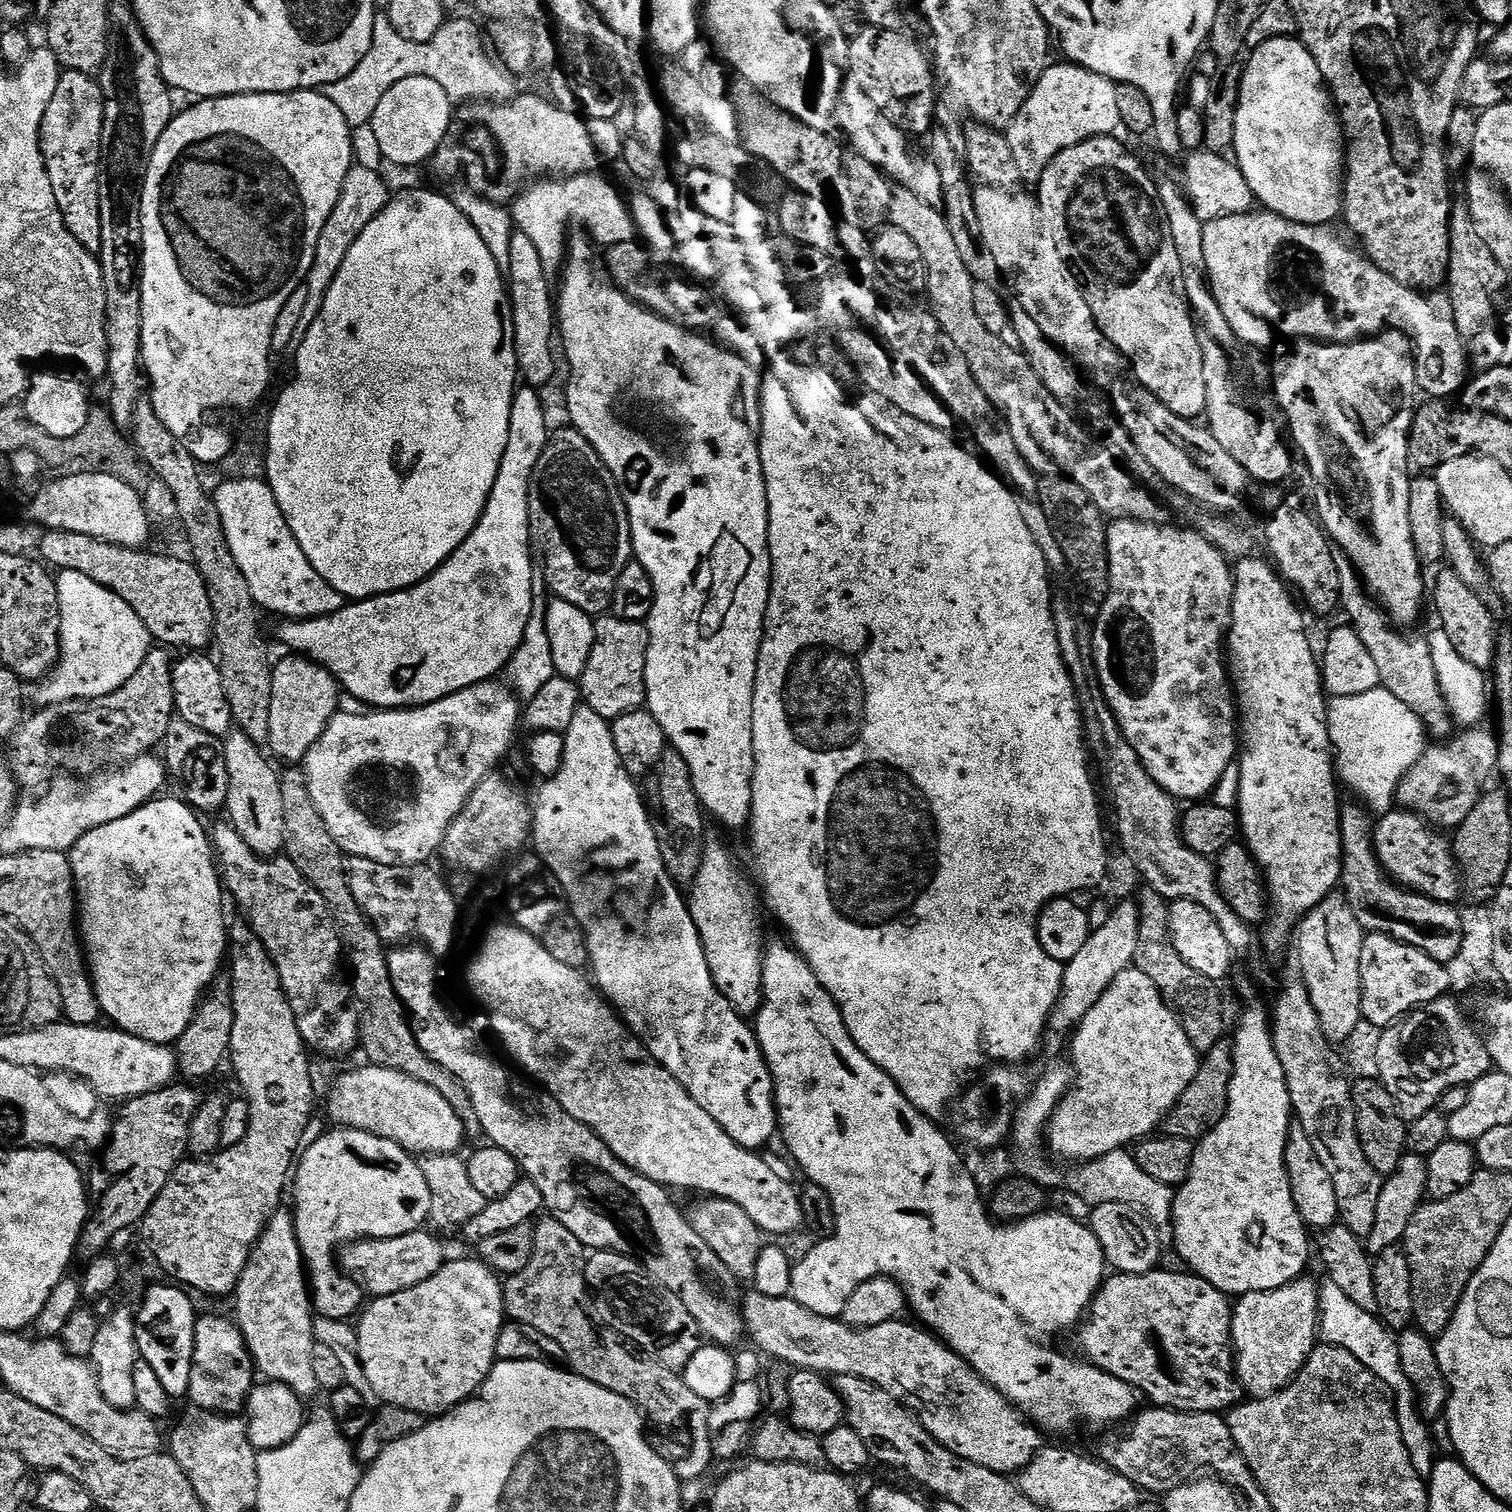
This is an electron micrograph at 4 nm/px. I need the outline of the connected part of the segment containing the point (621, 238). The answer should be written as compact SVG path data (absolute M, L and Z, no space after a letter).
M596 175L537 179L529 183L511 201L512 216L507 212L509 210L507 207L496 204L493 200L483 200L481 196L476 196L467 190L451 193L450 198L456 203L458 210L462 210L470 226L478 230L482 242L486 244L486 250L490 250L490 254L498 262L507 261L510 254L510 238L515 228L515 231L526 234L526 238L534 242L534 247L538 250L538 258L541 259L544 271L548 274L554 273L555 268L557 271L561 267L562 257L566 252L564 231L567 230L568 224L577 224L578 227L585 228L580 230L587 233L597 245L600 243L604 244L603 246L621 244L627 240L635 241L636 228L645 236L643 239L649 245L660 244L667 238L668 228L664 225L664 216L650 197L634 197L631 212L627 202L606 181Z

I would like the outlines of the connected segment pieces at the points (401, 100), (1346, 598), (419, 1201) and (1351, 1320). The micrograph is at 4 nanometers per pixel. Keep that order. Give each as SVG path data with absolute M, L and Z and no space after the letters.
M426 77L402 78L402 82L390 86L390 90L382 94L370 125L378 138L383 159L388 164L401 164L408 168L411 164L422 163L423 160L425 163L431 157L442 142L453 118L454 101L436 82Z
M1334 551L1334 566L1338 566L1340 608L1352 619L1349 620L1350 627L1358 634L1362 646L1370 650L1370 658L1374 658L1374 666L1378 666L1380 687L1390 690L1390 694L1394 694L1394 698L1398 698L1398 702L1402 702L1405 709L1420 720L1427 733L1433 737L1440 736L1436 738L1447 737L1453 731L1454 721L1438 682L1431 641L1420 634L1400 633L1403 631L1388 619L1387 612L1368 595L1356 574L1356 567L1348 561L1345 552Z
M336 1126L331 1130L309 1148L307 1145L295 1165L294 1219L315 1315L347 1321L361 1311L362 1289L344 1275L338 1263L338 1249L358 1240L385 1240L419 1232L432 1216L432 1203L430 1186L426 1186L413 1153L357 1128Z
M1330 1282L1319 1285L1320 1289L1320 1327L1319 1335L1323 1343L1332 1344L1335 1348L1344 1348L1362 1366L1366 1366L1374 1375L1379 1378L1380 1383L1392 1397L1392 1405L1396 1407L1396 1417L1398 1418L1398 1430L1402 1430L1402 1442L1406 1446L1406 1451L1410 1453L1410 1462L1414 1462L1414 1470L1418 1470L1420 1477L1424 1481L1432 1478L1432 1468L1435 1466L1438 1453L1432 1442L1432 1435L1429 1432L1429 1425L1420 1414L1416 1392L1412 1389L1412 1384L1406 1378L1402 1370L1402 1358L1398 1358L1397 1337L1373 1313L1366 1310L1358 1310L1338 1286Z

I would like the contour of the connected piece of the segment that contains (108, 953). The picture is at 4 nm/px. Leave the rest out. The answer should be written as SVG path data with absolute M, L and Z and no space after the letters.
M153 798L138 810L126 814L124 818L106 822L106 826L98 826L90 830L70 849L70 859L72 883L76 885L78 901L78 935L82 941L82 951L90 969L92 988L100 1003L101 1013L105 1017L109 1016L112 1019L109 1021L121 1032L129 1032L131 1036L137 1036L146 1042L172 1046L179 1040L182 1030L186 1030L186 1026L192 1021L196 1005L200 1003L212 981L217 979L219 972L216 971L225 963L230 941L228 928L226 923L224 924L226 896L222 891L222 881L218 875L218 865L214 859L209 833L200 825L201 817L183 799L180 799L181 801L160 799Z

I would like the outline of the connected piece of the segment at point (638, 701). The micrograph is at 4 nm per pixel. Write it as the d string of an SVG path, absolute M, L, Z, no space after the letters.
M604 614L596 620L594 650L586 662L584 672L578 677L578 687L586 707L609 722L622 714L645 707L646 654L648 653L648 629L639 620L619 620L617 616Z

